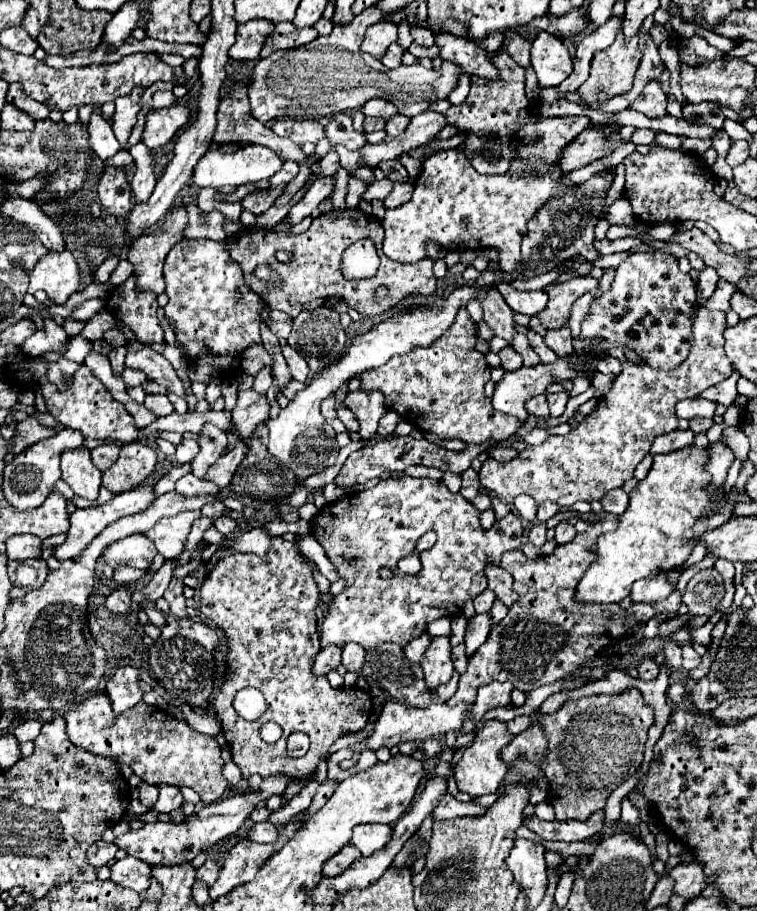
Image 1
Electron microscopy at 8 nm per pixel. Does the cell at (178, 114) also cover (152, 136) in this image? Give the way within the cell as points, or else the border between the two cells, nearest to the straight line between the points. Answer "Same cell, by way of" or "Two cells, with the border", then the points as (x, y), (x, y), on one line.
Same cell, by way of (163, 136), (154, 138)

